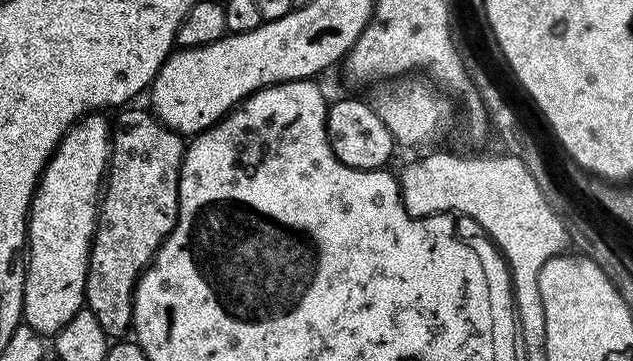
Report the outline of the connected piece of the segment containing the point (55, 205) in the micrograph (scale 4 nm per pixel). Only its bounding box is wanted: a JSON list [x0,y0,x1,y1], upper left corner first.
[23,112,112,336]

